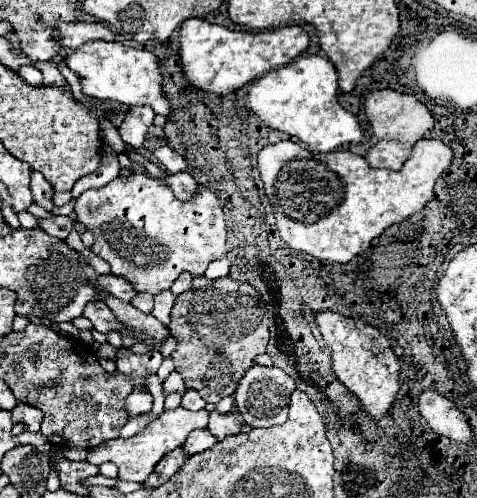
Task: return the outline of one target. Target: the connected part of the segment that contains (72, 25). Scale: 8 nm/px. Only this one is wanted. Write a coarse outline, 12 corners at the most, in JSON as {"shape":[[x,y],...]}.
{"shape":[[59,22],[61,46],[117,40],[101,22]]}

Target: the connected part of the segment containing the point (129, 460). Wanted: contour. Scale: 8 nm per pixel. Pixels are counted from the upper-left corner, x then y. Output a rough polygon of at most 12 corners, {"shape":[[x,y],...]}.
{"shape":[[165,410],[131,438],[107,440],[87,462],[113,462],[121,480],[145,482],[207,410]]}

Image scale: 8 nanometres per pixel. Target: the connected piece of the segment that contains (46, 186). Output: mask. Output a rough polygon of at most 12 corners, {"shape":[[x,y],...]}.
{"shape":[[31,174],[33,200],[53,210],[53,188],[39,174]]}

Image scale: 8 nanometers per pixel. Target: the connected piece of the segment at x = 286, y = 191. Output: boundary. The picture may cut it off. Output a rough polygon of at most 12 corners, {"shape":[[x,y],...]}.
{"shape":[[291,140],[257,154],[283,242],[349,262],[419,212],[453,160],[397,172]]}

